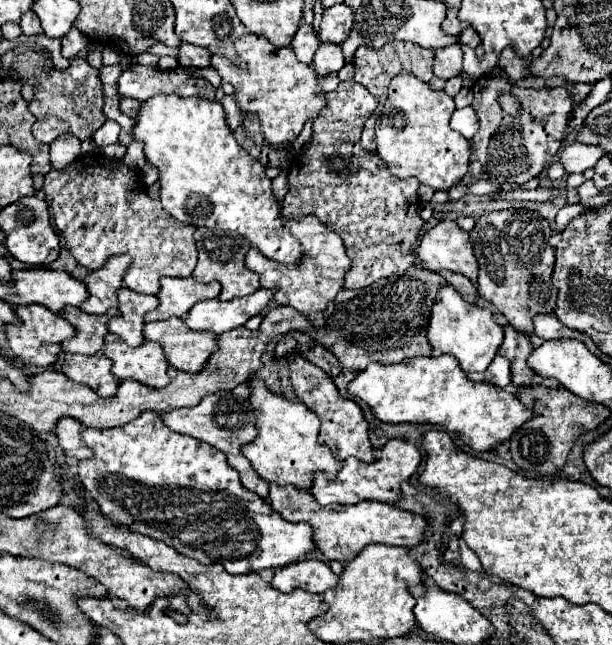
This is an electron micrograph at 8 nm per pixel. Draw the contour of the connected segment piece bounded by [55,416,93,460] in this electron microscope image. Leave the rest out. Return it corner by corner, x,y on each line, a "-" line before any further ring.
61,418
57,422
57,428
55,428
55,434
59,438
59,446
61,450
67,454
67,456
75,456
77,460
85,460
91,454
91,450
85,446
85,442
81,440
81,430
83,430
83,424
77,422
75,418

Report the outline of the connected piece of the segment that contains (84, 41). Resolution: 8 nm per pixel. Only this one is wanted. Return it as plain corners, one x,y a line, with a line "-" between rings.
71,28
61,38
61,44
63,44
63,54
65,56
77,56
81,50
85,50
85,46
89,44
89,38
83,32
79,32
77,28

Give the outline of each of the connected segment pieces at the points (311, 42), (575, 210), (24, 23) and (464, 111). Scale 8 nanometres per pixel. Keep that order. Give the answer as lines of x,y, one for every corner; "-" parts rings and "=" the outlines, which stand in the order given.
305,24
305,26
301,26
301,28
297,30
297,34
295,34
293,42
291,42
291,48
295,50
295,54
297,54
297,58
299,58
301,62
311,64
313,54
315,54
315,50
319,48
319,44
321,44
321,42
319,42
313,26
307,26
307,24
=
573,204
573,206
563,206
557,214
557,226
565,228
575,216
579,216
583,212
583,206
581,204
=
29,10
23,18
21,18
21,28
23,28
23,34
31,36
31,34
41,34
41,22
37,20
37,14
33,10
=
471,106
455,110
453,118
451,118
451,128
457,130
457,132
461,132
467,140
471,140
473,134
479,130
479,120
477,120
475,110

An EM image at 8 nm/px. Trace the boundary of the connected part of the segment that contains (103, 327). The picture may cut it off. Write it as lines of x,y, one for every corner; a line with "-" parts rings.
67,306
63,318
75,326
77,336
73,336
71,340
65,340
61,344
63,350
73,352
73,354
99,354
103,348
105,336
109,334
107,322
113,316
119,316
117,308
111,308
109,312
97,316
97,314
85,314
79,308

